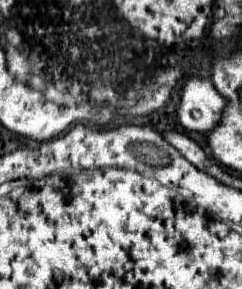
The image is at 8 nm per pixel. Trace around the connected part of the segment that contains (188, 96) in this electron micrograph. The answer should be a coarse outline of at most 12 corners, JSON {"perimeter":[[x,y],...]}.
{"perimeter":[[190,78],[178,118],[208,134],[220,124],[226,98],[204,78]]}

